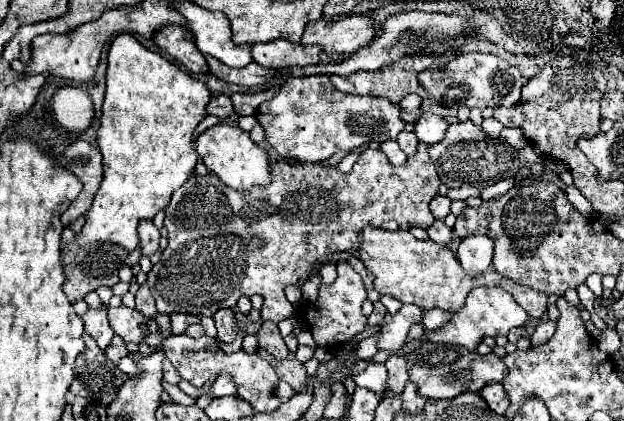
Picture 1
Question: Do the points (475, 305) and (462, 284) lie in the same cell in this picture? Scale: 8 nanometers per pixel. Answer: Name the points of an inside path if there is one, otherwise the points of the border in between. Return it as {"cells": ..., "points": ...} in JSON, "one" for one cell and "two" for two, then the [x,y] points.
{"cells":"two","points":[[452,314],[463,308],[466,296],[475,287],[499,286],[515,298],[515,301],[527,311],[528,316]]}

